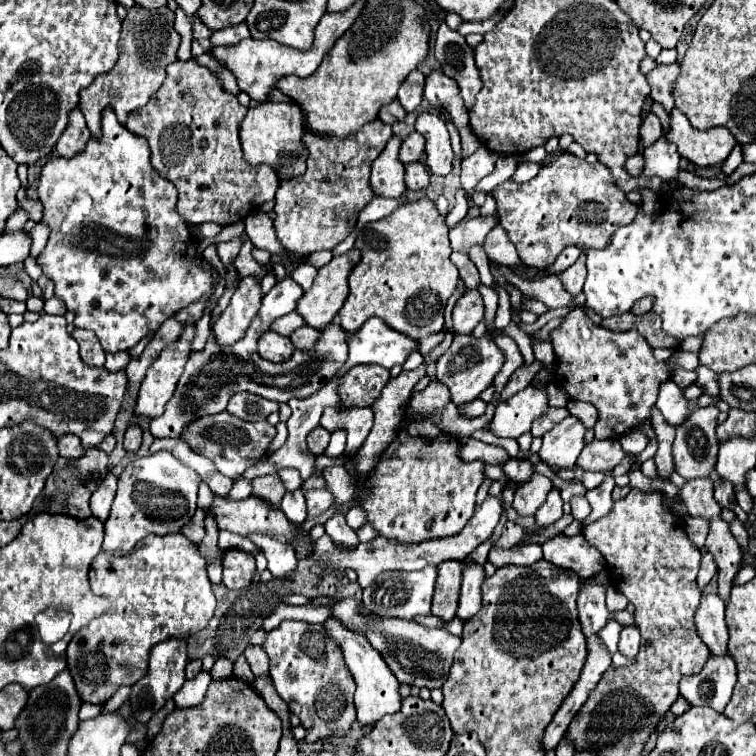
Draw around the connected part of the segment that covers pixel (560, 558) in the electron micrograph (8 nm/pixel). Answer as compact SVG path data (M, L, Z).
M559 534L543 542L541 548L543 548L543 560L573 570L579 578L591 578L605 570L603 554L591 544L587 544L583 534L577 536Z

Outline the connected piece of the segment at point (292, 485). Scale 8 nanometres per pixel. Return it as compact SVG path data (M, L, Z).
M293 468L281 470L281 472L279 472L279 478L283 480L283 484L285 484L287 490L297 490L297 488L301 486L301 476L299 476L299 472L293 470Z

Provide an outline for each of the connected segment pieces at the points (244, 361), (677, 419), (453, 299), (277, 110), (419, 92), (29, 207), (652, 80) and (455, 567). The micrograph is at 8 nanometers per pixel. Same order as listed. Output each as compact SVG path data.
M285 278L283 282L275 284L273 290L263 298L263 306L261 306L259 314L253 318L249 330L245 332L245 336L239 342L235 342L231 346L219 346L219 344L215 344L213 334L211 334L205 350L201 350L201 354L189 356L189 362L185 366L181 382L175 388L171 402L167 402L165 412L159 418L151 420L151 434L155 438L181 436L183 430L191 422L195 422L207 414L223 412L227 408L229 398L237 392L259 394L273 402L289 402L291 398L307 398L309 394L315 394L323 384L327 384L333 378L333 374L347 360L347 334L335 322L333 322L331 330L325 330L325 340L319 340L319 346L315 346L313 358L309 354L299 354L299 366L291 366L291 374L281 374L281 368L277 368L277 374L273 374L275 372L273 364L267 364L257 354L259 336L265 330L269 330L273 320L277 320L283 314L293 312L301 294L303 294L303 288L295 280Z
M667 380L661 386L657 408L661 410L663 418L673 426L681 426L691 416L691 410L687 406L683 390L673 380Z
M456 289L455 292L451 295L451 297L449 298L447 305L445 307L445 314L444 314L444 318L445 318L445 326L447 327L447 329L452 333L453 337L456 336L457 331L454 329L453 327L453 323L452 323L452 310L457 302L457 300L465 293L465 289L464 290L459 290Z
M261 102L255 108L249 108L247 116L241 122L241 146L245 160L251 164L267 164L273 170L277 170L277 176L281 180L291 180L295 176L301 176L305 172L307 162L307 150L303 146L303 114L301 108L293 102Z
M413 70L413 72L405 78L405 82L401 84L397 98L399 98L401 106L403 106L407 112L413 112L413 110L419 106L419 102L421 102L421 98L423 98L423 84L425 84L425 76L423 76L421 70Z
M27 198L27 202L21 206L21 208L25 208L27 212L29 212L29 218L33 220L33 222L41 222L41 218L43 218L43 206L41 206L41 202L39 200L29 200Z
M669 64L669 66L657 66L653 72L647 74L647 82L651 86L651 98L659 102L667 114L675 108L675 98L673 98L673 86L679 76L679 64Z
M443 562L439 564L439 582L435 584L433 606L431 614L441 618L445 624L453 620L457 602L459 602L459 588L461 588L461 562Z

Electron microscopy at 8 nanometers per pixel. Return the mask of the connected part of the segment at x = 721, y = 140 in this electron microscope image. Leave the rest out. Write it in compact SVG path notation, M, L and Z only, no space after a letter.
M677 108L675 114L671 114L671 130L665 138L675 142L683 158L701 168L723 164L735 148L735 136L727 128L717 126L711 130L697 130Z

